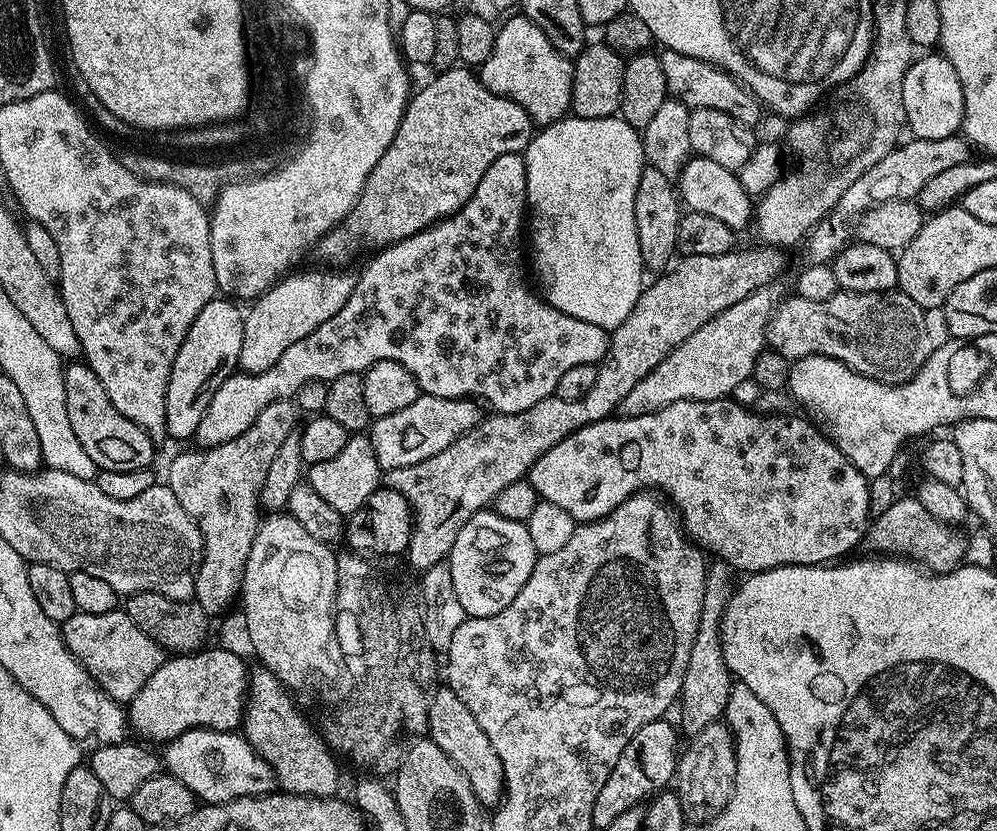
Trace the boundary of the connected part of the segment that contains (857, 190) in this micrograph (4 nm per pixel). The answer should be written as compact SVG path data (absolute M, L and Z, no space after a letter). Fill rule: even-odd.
M960 134L937 140L912 138L909 141L909 144L897 143L896 147L890 150L890 154L882 158L882 162L874 162L870 170L866 170L858 178L854 178L854 182L844 186L844 191L840 193L831 212L807 233L808 264L827 264L832 261L849 243L850 225L866 210L882 202L913 199L918 190L922 190L922 186L926 186L926 182L934 178L934 174L942 174L942 170L950 170L950 166L958 166L958 162L966 162L970 158L970 145Z

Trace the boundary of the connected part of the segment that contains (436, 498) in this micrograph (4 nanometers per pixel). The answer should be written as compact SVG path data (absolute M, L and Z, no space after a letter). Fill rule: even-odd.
M759 246L760 248L744 248L733 250L726 254L702 254L701 256L685 256L677 259L674 266L669 267L663 274L657 275L656 280L647 285L644 291L640 293L638 302L634 302L634 310L630 310L630 314L626 318L626 322L622 322L618 327L611 329L610 339L608 342L608 353L600 359L596 365L596 377L594 378L594 386L590 386L590 391L587 394L582 394L582 398L574 398L574 402L566 402L566 398L558 398L555 394L542 398L542 402L534 402L534 406L530 406L530 410L522 410L518 414L506 414L498 412L488 414L481 419L479 424L476 424L466 434L462 434L454 442L450 442L450 446L446 446L446 450L438 450L438 454L434 454L430 458L422 458L422 462L414 462L414 466L402 466L401 468L389 468L386 472L387 487L398 490L398 494L402 494L402 498L406 498L406 502L412 507L412 537L408 543L406 559L413 564L418 570L425 570L436 563L447 561L448 553L452 551L454 546L454 538L458 534L458 530L462 530L462 526L466 526L466 522L470 522L470 518L474 518L474 514L485 511L491 505L492 499L498 494L498 490L503 490L504 487L510 486L510 482L518 482L525 479L528 471L534 466L534 462L538 462L538 458L542 458L542 454L546 454L546 450L558 446L558 442L562 442L562 438L570 438L570 434L574 434L574 430L582 430L582 426L590 426L594 422L602 422L609 419L619 409L620 403L626 398L626 394L630 394L630 390L634 390L634 386L638 386L638 382L642 382L642 378L646 378L646 374L650 374L650 370L654 370L654 366L658 366L658 362L662 362L666 357L675 350L686 338L690 338L690 334L694 334L702 326L706 326L706 322L710 322L718 314L722 314L730 306L734 306L734 302L742 302L742 298L746 298L756 288L767 288L780 276L780 271L784 268L784 256L779 247L776 246Z

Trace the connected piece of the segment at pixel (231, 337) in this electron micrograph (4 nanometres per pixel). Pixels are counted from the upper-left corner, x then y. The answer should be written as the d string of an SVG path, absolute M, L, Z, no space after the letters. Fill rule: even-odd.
M228 298L206 302L198 318L194 318L178 350L178 358L174 358L166 390L166 430L171 439L191 441L195 437L198 422L202 422L202 414L206 414L210 398L214 398L214 390L218 390L218 386L222 386L222 382L237 371L242 354L244 312L235 306Z

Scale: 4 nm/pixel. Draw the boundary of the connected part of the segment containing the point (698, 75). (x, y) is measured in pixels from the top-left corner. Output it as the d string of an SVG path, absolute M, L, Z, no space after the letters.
M667 50L659 53L662 62L662 75L666 78L666 90L671 99L682 102L689 110L705 108L706 110L722 110L722 114L730 114L738 122L756 126L762 113L760 99L743 88L726 70L706 62L702 58L690 58L690 54L678 54Z

